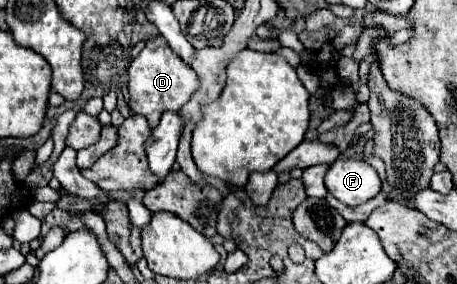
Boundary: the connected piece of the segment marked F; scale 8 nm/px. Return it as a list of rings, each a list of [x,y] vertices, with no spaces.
[[[338,157],[326,173],[326,189],[344,205],[360,205],[380,193],[380,177],[360,159]]]

